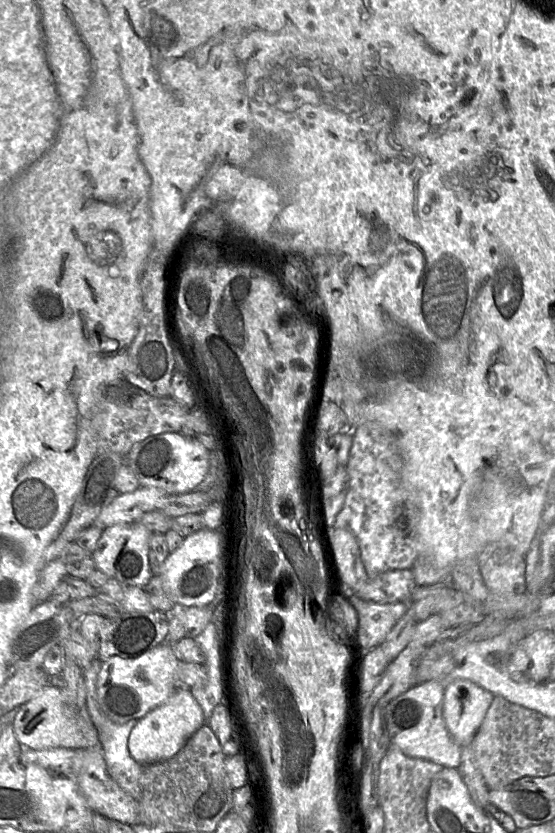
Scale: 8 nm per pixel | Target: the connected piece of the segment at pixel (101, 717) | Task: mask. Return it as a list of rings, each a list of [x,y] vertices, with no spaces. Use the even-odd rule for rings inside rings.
[[[94,658],[88,668],[82,671],[84,684],[85,684],[85,703],[84,706],[87,710],[91,722],[94,724],[98,732],[99,744],[104,755],[106,768],[109,776],[132,798],[140,801],[141,792],[138,784],[138,778],[141,772],[141,767],[129,753],[128,738],[138,723],[138,720],[129,720],[124,724],[117,724],[106,717],[99,709],[96,698],[96,681],[97,675],[100,671],[102,662],[98,658]]]

